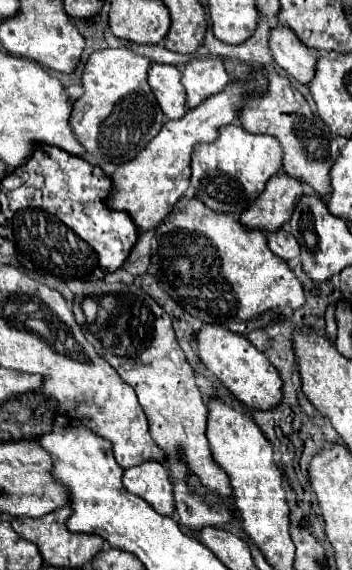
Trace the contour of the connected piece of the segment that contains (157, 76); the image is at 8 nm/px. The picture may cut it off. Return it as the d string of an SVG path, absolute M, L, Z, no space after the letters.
M153 63L147 75L149 75L149 85L155 93L155 99L161 111L169 119L183 117L187 111L187 103L185 103L185 89L181 85L179 69L173 65Z

